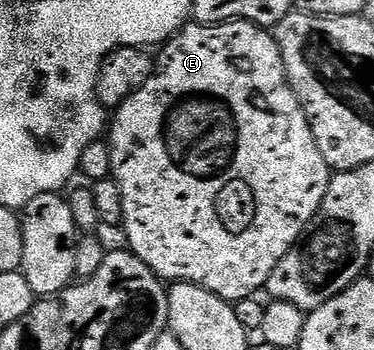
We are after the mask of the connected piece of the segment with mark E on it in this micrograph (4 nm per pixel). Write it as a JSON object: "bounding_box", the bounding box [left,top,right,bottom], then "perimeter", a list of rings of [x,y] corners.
{"bounding_box":[106,21,330,303],"perimeter":[[[224,21],[220,25],[189,23],[163,46],[162,52],[164,52],[164,54],[158,57],[158,68],[153,72],[149,81],[138,91],[134,91],[134,95],[130,95],[115,110],[116,118],[114,118],[113,121],[111,118],[110,132],[106,137],[108,144],[112,147],[111,180],[115,181],[122,195],[122,211],[124,212],[122,232],[128,236],[128,242],[126,242],[127,248],[135,257],[142,259],[142,263],[146,263],[146,267],[150,267],[150,271],[154,271],[157,277],[168,283],[188,281],[192,285],[201,285],[206,291],[218,295],[223,301],[235,303],[242,300],[244,297],[251,297],[259,294],[259,289],[261,292],[261,290],[267,286],[270,275],[274,271],[274,267],[278,267],[280,260],[298,244],[301,237],[305,236],[306,230],[315,222],[316,215],[320,212],[320,204],[324,202],[324,196],[328,190],[328,182],[330,180],[330,170],[326,163],[326,159],[322,159],[322,151],[318,151],[318,143],[314,143],[314,135],[310,131],[310,123],[306,119],[304,109],[300,105],[300,100],[296,98],[296,93],[292,89],[292,84],[288,82],[288,76],[284,70],[284,60],[280,54],[280,44],[276,42],[275,36],[273,36],[265,26],[256,25],[253,21]]]}

